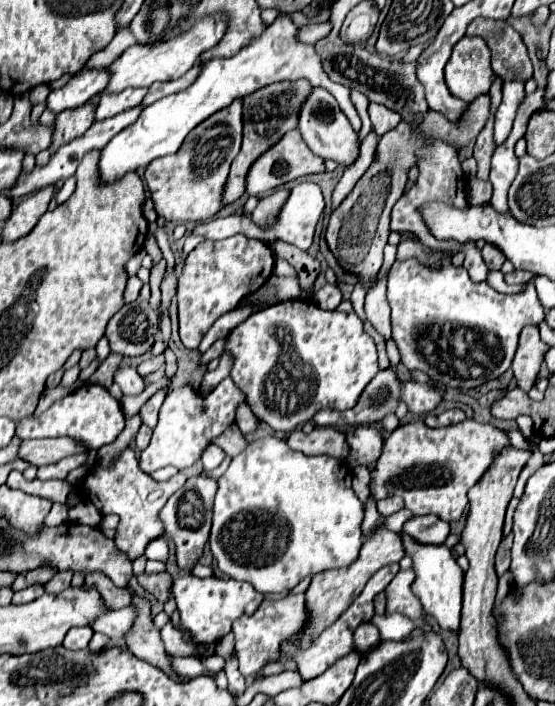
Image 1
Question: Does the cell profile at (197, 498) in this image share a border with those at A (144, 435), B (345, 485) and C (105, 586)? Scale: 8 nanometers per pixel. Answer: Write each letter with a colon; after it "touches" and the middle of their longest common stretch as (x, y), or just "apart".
A: apart
B: touches (212, 512)
C: apart

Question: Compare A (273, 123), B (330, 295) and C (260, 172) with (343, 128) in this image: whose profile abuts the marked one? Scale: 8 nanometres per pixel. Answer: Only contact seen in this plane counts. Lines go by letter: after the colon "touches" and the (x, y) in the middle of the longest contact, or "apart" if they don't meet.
A: touches (300, 106)
B: apart
C: touches (308, 146)

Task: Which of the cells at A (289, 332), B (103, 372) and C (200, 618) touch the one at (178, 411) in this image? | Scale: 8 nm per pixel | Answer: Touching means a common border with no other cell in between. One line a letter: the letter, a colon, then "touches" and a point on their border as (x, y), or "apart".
A: touches (239, 388)
B: apart
C: apart

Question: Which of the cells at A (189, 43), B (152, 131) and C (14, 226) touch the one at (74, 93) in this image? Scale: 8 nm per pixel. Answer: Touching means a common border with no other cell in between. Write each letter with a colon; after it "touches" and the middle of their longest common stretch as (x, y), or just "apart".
A: touches (107, 81)
B: apart
C: apart

